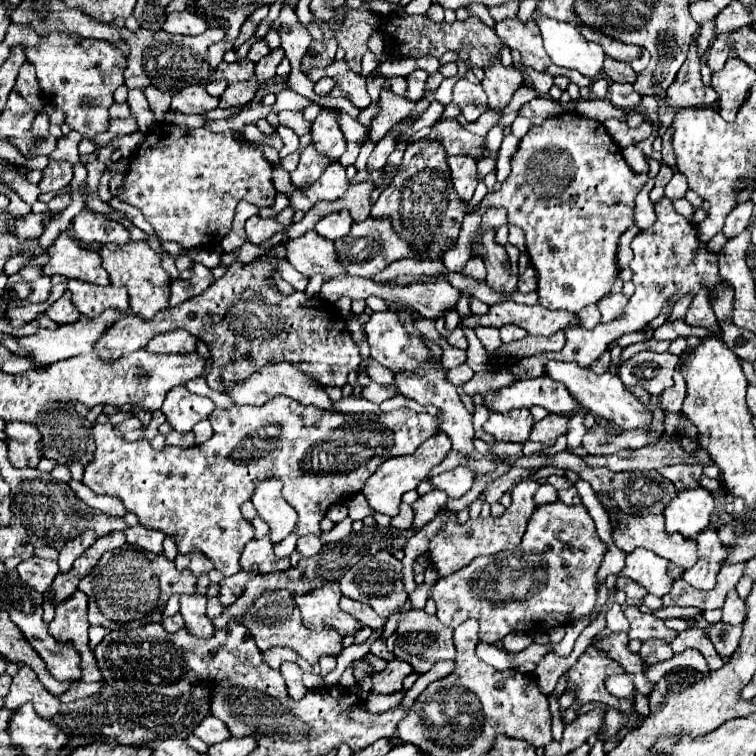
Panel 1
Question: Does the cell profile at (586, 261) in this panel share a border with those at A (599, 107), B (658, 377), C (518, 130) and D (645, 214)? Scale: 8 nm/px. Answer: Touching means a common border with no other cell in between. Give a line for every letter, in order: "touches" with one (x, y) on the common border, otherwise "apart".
A: touches (588, 117)
B: apart
C: touches (525, 134)
D: touches (634, 201)

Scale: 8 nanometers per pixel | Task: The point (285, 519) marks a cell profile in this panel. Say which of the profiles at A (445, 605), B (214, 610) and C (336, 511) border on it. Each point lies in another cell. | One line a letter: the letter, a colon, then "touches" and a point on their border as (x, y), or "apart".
A: apart
B: apart
C: apart

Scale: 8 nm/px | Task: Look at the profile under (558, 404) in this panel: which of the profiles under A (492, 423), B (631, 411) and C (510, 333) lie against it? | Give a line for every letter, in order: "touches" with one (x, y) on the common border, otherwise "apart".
A: touches (510, 409)
B: touches (567, 390)
C: apart

